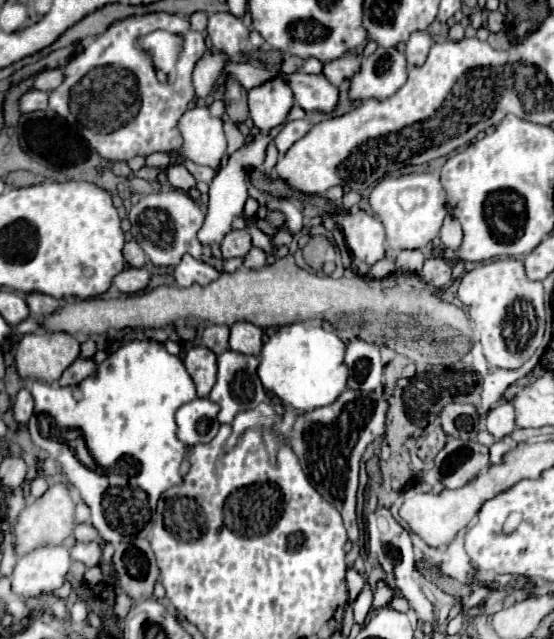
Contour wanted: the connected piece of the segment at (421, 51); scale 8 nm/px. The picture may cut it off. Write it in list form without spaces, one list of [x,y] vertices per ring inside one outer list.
[[[414,32],[406,42],[406,60],[408,66],[424,64],[428,50],[432,46],[432,36],[428,32]]]

